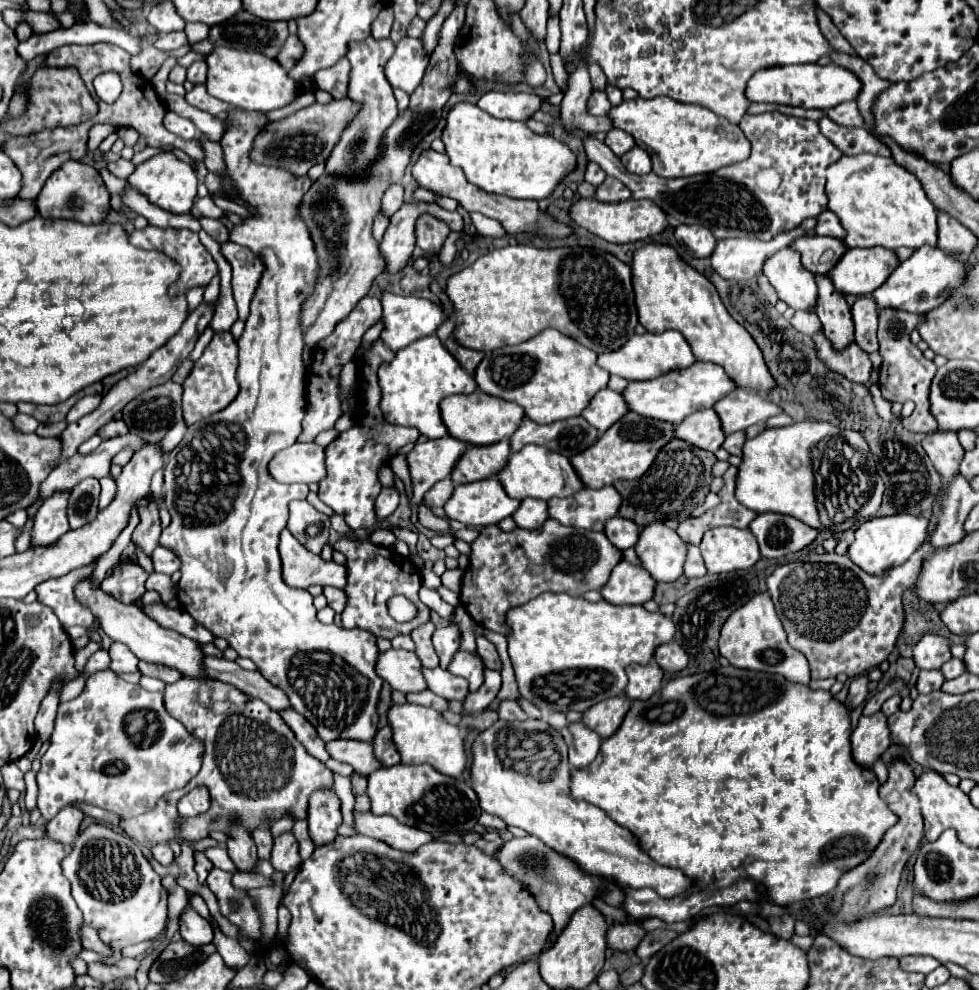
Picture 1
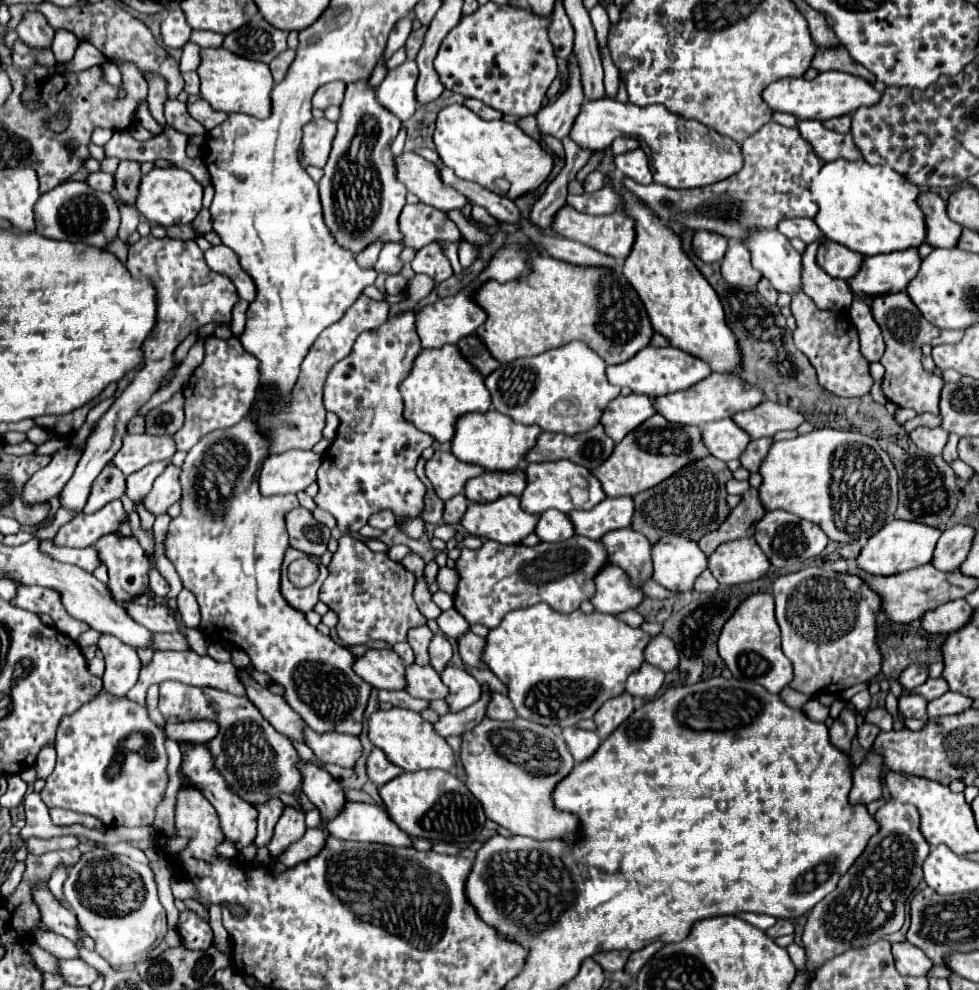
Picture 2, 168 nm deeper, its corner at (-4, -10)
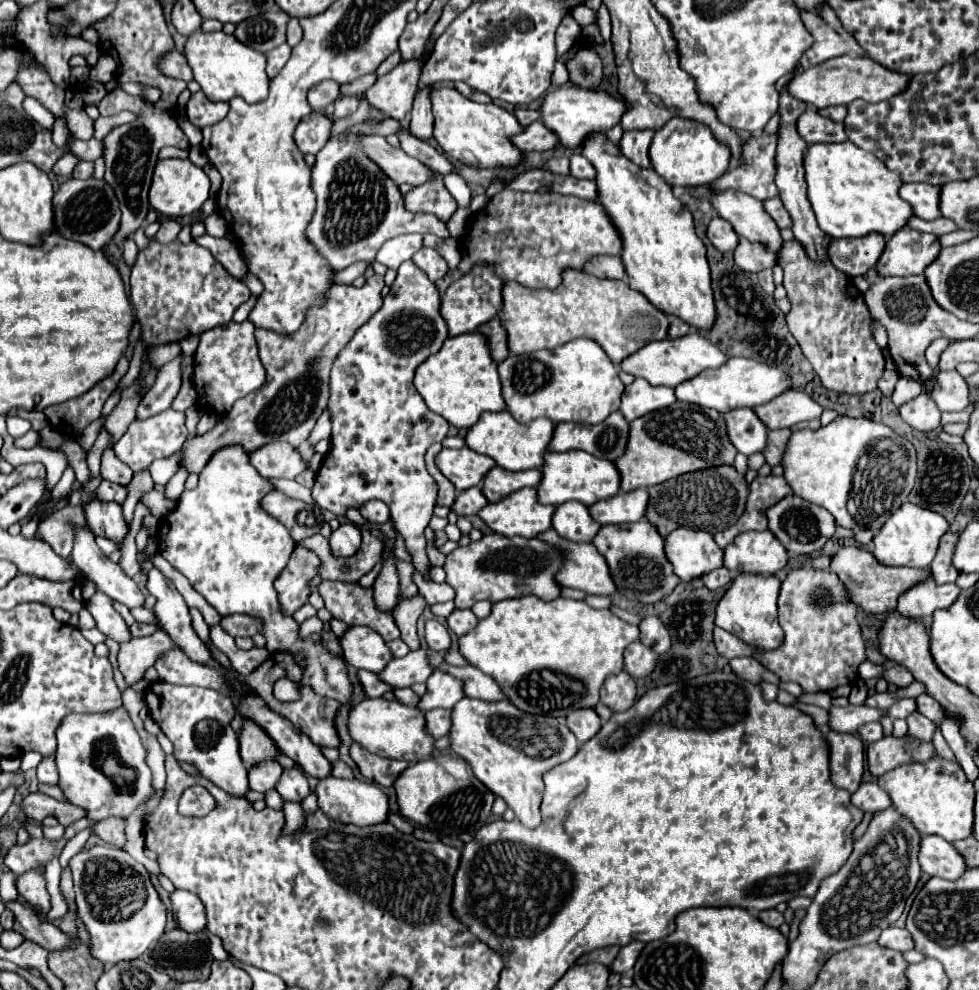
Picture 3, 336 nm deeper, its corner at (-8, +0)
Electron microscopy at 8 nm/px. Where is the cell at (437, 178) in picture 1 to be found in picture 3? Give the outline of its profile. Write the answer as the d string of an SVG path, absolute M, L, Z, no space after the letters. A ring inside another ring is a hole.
M364 136L362 138L364 152L392 178L394 184L424 184L428 176L432 176L430 168L424 168L418 160L412 160L402 148L394 148L382 136Z

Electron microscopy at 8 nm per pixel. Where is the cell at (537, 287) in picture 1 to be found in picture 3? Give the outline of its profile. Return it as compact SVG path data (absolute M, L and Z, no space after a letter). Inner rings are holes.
M566 268L562 284L554 290L532 290L516 282L506 282L498 320L508 334L508 350L512 354L556 348L576 338L592 338L614 364L620 364L622 358L634 354L644 344L666 338L668 332L668 316L624 280L600 280L576 268Z

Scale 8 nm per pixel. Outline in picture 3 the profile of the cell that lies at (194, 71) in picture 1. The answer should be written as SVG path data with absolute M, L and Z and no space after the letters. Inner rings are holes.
M172 50L170 54L166 54L160 68L162 68L164 74L168 74L172 78L182 78L186 82L190 82L194 78L192 70L188 68L188 62L184 60L184 54L178 52L178 50Z

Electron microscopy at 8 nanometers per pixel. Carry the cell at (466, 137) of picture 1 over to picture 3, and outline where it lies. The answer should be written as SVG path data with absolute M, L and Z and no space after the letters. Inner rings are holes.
M456 88L432 90L432 114L434 114L434 138L442 150L452 158L472 168L516 168L524 160L524 152L512 144L512 136L524 128L516 116L496 104L478 104L464 98Z

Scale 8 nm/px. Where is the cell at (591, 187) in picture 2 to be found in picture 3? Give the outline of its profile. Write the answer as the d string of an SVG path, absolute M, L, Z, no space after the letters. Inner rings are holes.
M574 154L574 156L570 158L570 174L572 174L574 178L594 180L596 170L594 170L594 166L592 166L582 154Z

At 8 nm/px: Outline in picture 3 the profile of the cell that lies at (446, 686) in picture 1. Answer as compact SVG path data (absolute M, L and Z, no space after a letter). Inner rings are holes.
M422 615L418 620L418 636L421 641L420 649L416 652L408 652L404 658L394 658L384 672L380 672L380 680L384 680L386 684L394 686L394 688L404 688L404 686L412 686L416 682L426 682L428 676L432 674L432 664L428 660L428 645L425 641L424 627L426 619Z

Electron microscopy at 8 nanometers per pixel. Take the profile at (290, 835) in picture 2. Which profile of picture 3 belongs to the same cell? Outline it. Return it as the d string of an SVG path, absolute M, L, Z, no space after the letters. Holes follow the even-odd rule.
M290 768L290 770L284 770L280 782L276 784L276 792L286 802L302 802L310 794L310 786L302 770Z

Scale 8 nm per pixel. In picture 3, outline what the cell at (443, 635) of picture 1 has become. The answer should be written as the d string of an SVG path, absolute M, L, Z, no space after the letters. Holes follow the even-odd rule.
M426 620L426 644L436 652L448 652L450 648L448 628L438 620Z

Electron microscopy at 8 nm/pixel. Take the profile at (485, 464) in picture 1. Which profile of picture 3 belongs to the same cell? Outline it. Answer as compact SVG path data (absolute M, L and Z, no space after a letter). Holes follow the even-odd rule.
M494 466L484 478L482 492L490 502L498 502L504 496L512 494L514 490L520 490L524 486L536 486L540 478L542 478L542 472L536 468L524 470L524 472L508 472L504 468Z

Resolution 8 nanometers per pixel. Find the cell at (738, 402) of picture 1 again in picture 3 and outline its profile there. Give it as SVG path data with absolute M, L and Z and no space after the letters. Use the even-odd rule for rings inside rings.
M788 390L776 400L768 404L760 404L760 408L754 408L756 416L764 422L766 428L790 428L802 420L820 418L822 406L816 404L806 392L800 390Z

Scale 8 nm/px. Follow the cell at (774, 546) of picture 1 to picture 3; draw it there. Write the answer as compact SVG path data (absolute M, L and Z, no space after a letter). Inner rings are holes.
M788 494L778 504L770 506L766 516L768 516L768 530L780 540L780 544L786 548L790 556L812 554L820 550L834 536L834 516L828 510L810 504L794 494Z

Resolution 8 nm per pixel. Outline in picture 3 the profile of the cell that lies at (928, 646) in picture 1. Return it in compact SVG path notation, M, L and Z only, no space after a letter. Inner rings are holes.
M894 664L894 666L890 666L890 668L886 670L884 678L886 678L888 682L892 682L896 688L906 688L908 684L914 682L914 676L908 674L908 670L906 670L902 664Z

